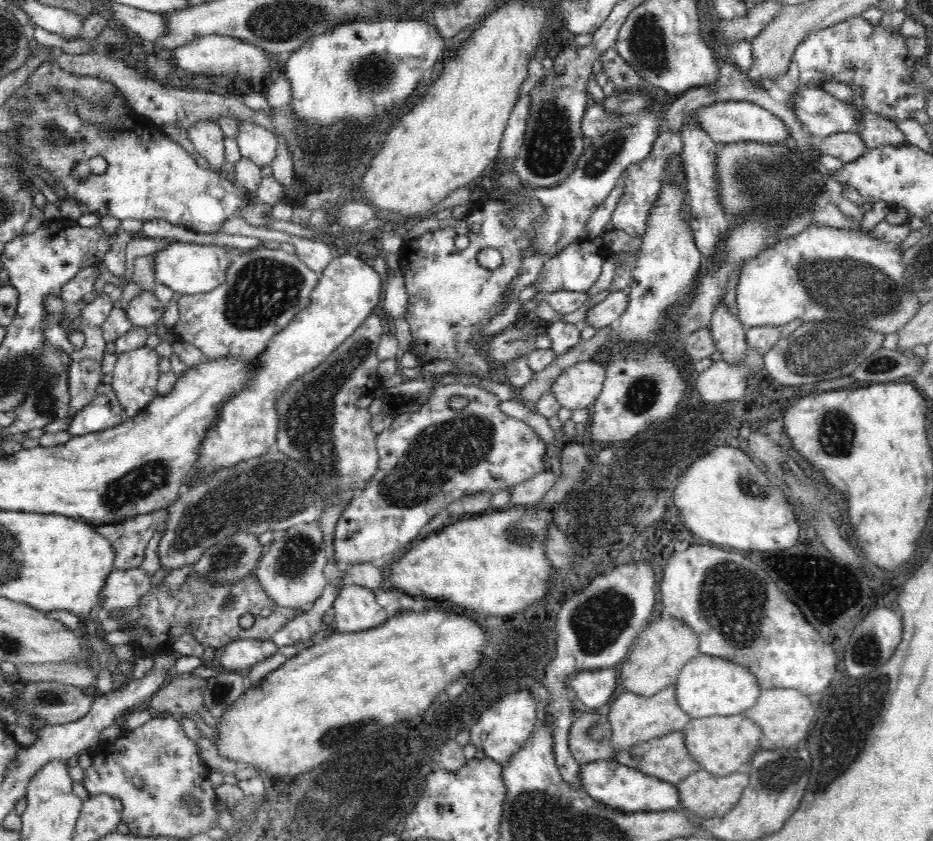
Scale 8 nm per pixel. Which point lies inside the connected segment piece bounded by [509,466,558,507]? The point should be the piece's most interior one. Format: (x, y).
(530, 493)

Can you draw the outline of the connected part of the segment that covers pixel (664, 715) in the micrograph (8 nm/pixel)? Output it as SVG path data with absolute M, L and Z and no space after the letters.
M670 684L660 690L654 697L638 697L634 693L623 692L609 708L609 723L611 726L611 747L615 752L628 750L634 744L660 738L664 734L682 731L691 718L678 706L675 684Z

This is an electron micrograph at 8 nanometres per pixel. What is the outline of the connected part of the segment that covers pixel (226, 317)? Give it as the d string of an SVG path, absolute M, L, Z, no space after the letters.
M258 246L233 257L228 270L226 282L210 292L186 294L179 299L179 319L172 332L175 339L193 344L205 356L205 360L218 358L239 358L242 362L253 362L262 354L271 338L284 330L290 321L304 310L311 301L310 295L321 273L310 270L296 254L282 249L270 249Z

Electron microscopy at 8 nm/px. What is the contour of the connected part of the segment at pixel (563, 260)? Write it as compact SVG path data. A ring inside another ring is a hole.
M588 239L578 241L564 247L556 256L546 261L537 279L534 281L536 292L556 292L557 290L569 290L574 292L587 291L598 282L602 274L602 264L609 254L608 250L597 247Z

